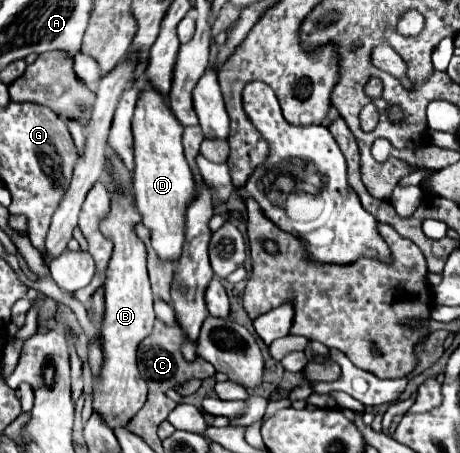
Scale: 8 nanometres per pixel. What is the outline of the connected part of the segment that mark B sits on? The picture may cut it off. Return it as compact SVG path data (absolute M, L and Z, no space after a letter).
M105 166L105 186L111 192L111 210L109 214L101 220L99 228L101 232L113 240L115 250L107 268L107 280L105 280L105 316L101 322L101 348L103 348L103 364L99 374L93 378L93 412L97 412L103 422L115 430L119 426L125 426L145 404L147 400L147 384L139 376L137 370L137 346L141 338L149 336L149 330L153 328L155 322L155 312L153 312L153 294L149 286L149 276L147 276L147 248L135 234L135 226L141 222L141 214L137 212L131 196L131 188L123 188L115 176L111 174L111 168Z

